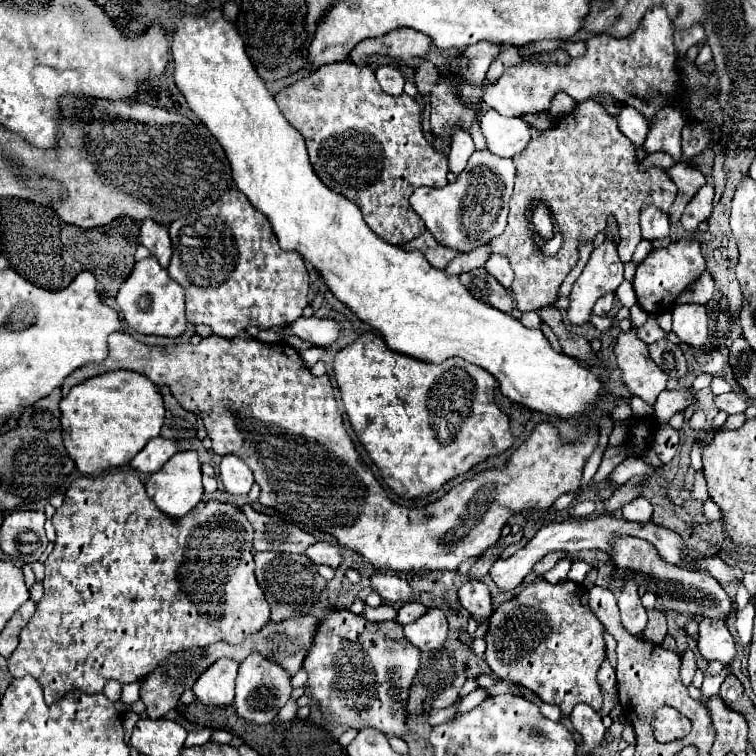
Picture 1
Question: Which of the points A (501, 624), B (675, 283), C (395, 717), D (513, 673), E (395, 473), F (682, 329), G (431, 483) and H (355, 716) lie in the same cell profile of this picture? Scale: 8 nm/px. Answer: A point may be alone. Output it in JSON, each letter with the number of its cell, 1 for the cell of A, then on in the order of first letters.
{"A":1,"B":2,"C":3,"D":1,"E":4,"F":5,"G":4,"H":3}

